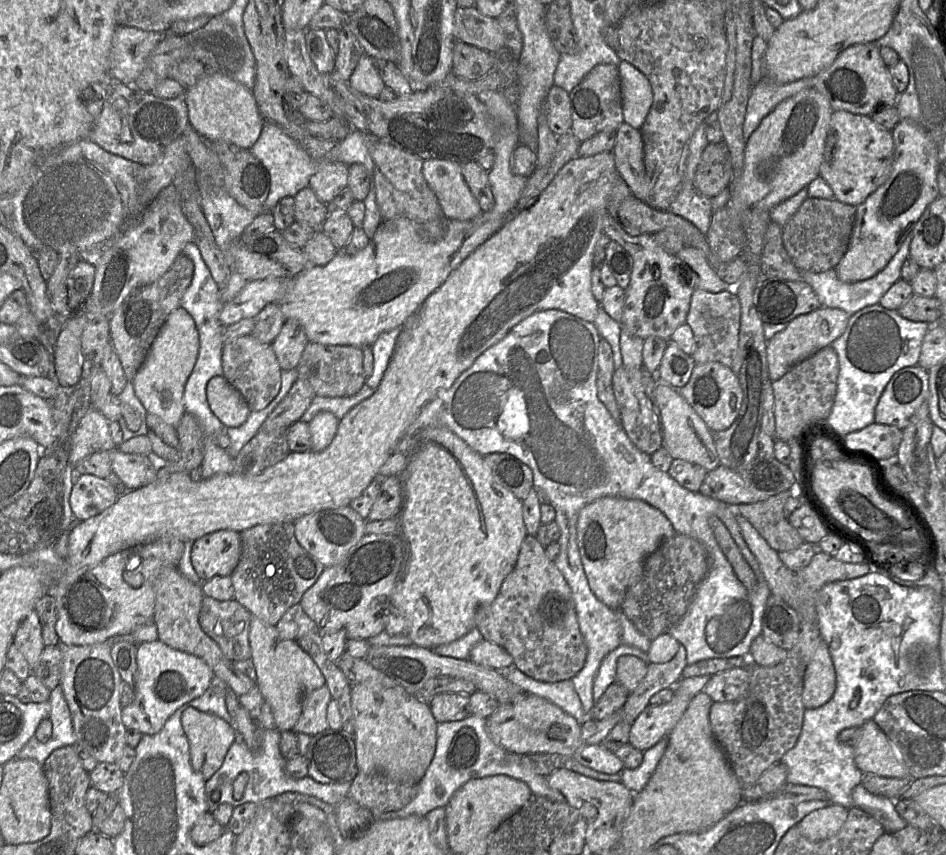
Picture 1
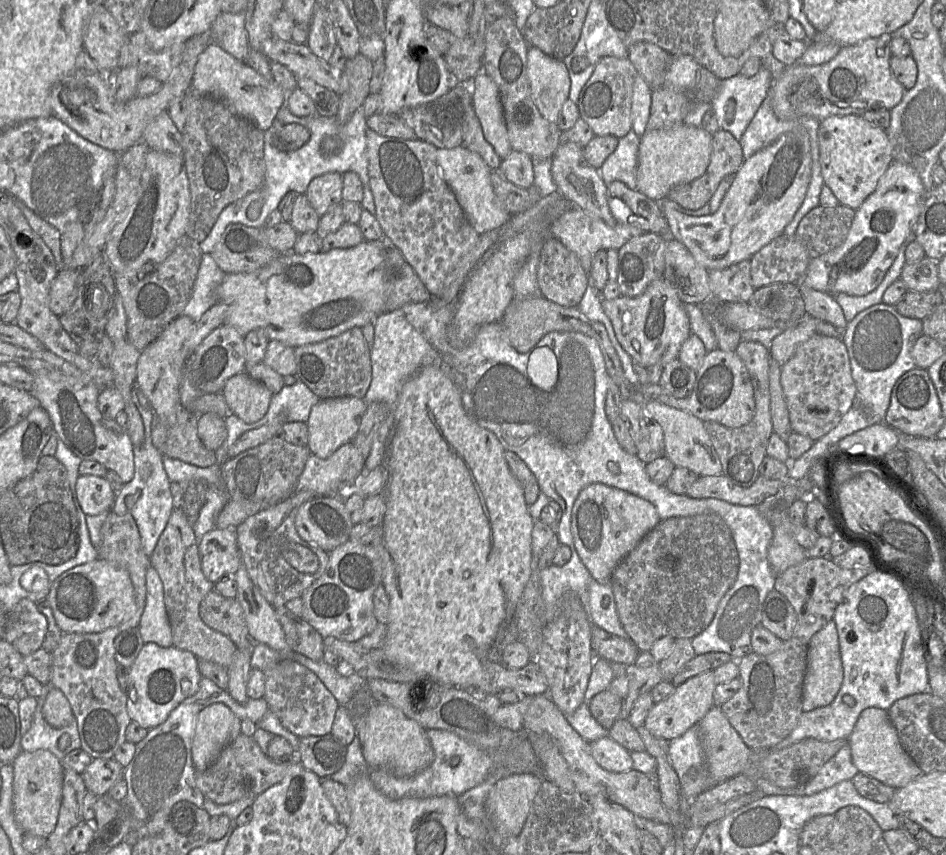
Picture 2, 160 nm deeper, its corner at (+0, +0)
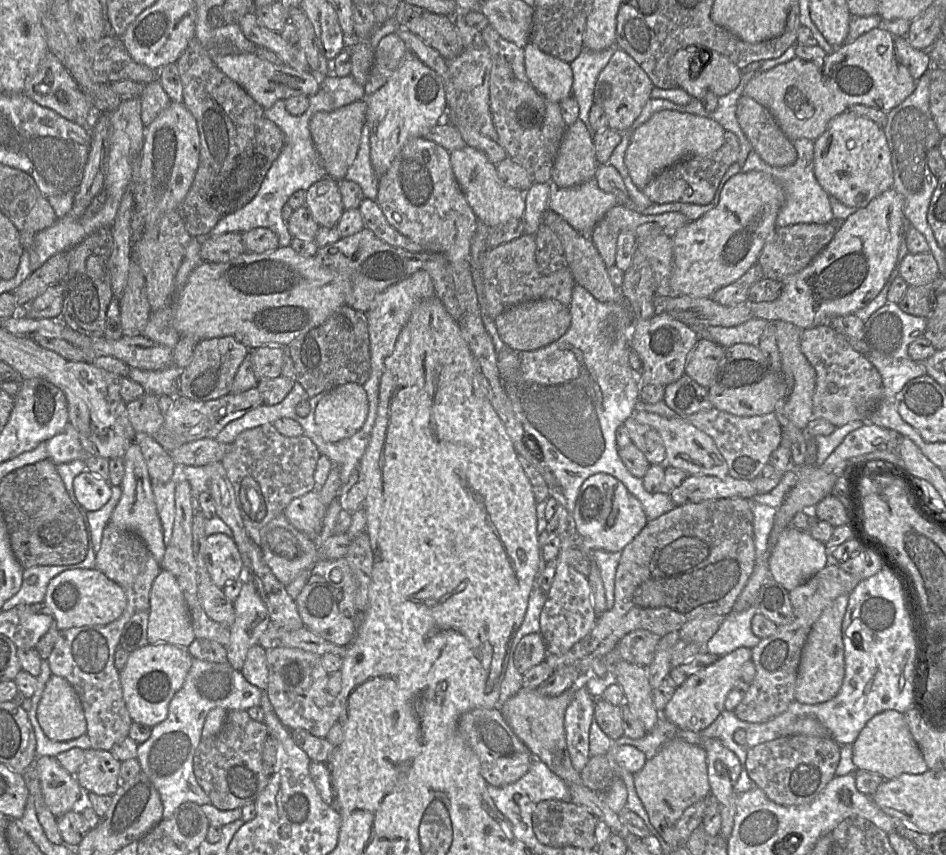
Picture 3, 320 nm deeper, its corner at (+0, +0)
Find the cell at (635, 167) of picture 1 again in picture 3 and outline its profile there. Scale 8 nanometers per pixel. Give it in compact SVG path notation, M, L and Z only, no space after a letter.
M740 171L733 175L725 183L716 207L679 228L672 237L672 290L679 295L712 298L717 290L739 279L757 263L764 244L777 227L776 218L783 201L784 195L780 185L769 174L760 171Z

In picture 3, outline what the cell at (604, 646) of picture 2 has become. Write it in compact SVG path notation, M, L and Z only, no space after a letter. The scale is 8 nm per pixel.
M647 630L626 634L617 644L619 655L630 664L648 667L654 660L661 637Z

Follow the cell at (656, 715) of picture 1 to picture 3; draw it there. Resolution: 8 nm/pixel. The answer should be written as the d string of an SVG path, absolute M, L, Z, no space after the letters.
M740 647L721 656L715 663L691 675L678 686L671 700L661 712L669 722L681 730L701 732L711 725L724 710L728 693L740 679L743 664L751 660L752 648Z

